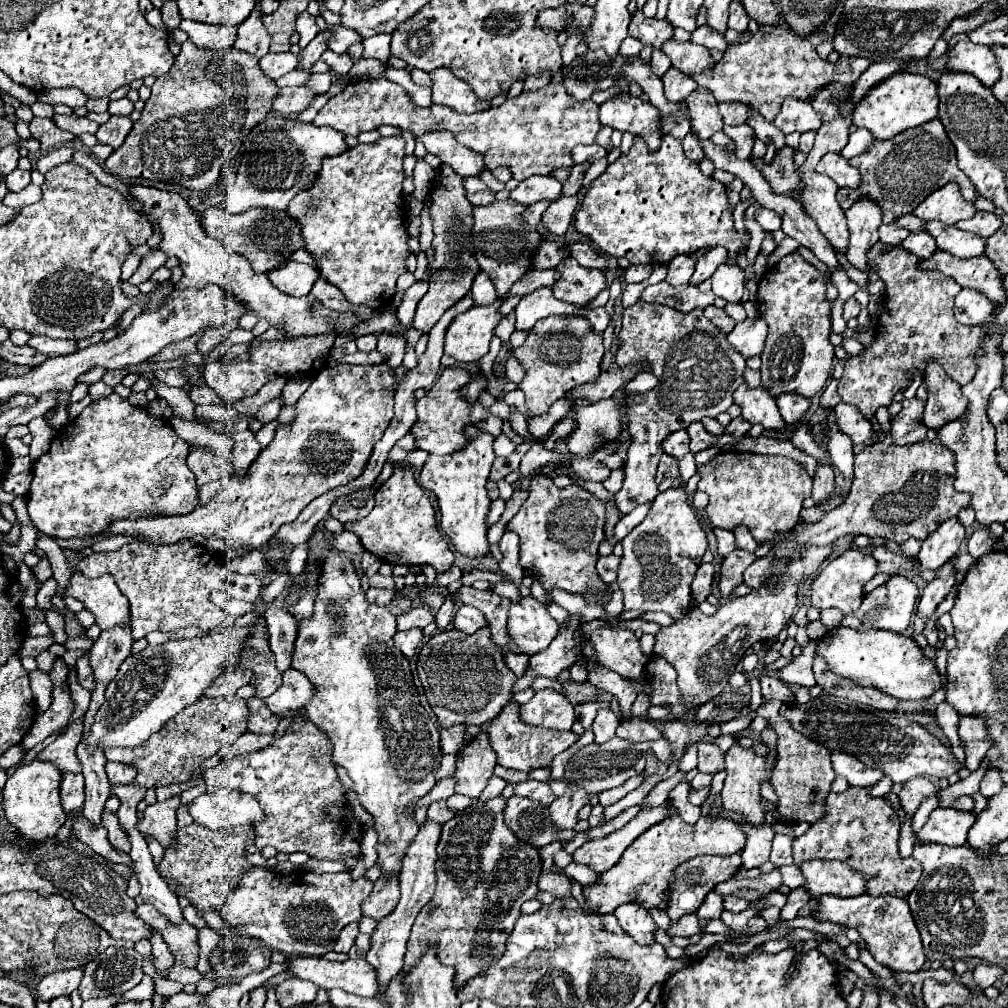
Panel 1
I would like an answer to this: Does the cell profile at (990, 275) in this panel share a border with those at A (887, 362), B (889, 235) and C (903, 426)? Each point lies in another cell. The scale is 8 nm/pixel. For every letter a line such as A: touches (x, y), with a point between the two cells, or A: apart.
A: touches (940, 273)
B: apart
C: apart

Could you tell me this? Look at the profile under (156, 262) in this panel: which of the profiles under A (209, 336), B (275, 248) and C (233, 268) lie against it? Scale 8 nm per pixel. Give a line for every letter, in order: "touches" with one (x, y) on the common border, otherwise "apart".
A: apart
B: apart
C: touches (163, 252)

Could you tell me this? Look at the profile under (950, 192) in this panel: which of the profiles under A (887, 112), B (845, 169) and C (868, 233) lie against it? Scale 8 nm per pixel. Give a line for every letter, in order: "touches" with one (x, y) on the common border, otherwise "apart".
A: apart
B: apart
C: apart

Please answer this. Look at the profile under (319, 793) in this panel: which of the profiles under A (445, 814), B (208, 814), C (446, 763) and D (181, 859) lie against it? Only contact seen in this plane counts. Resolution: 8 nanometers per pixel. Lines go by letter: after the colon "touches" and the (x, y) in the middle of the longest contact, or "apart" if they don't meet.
A: apart
B: touches (247, 793)
C: apart
D: touches (254, 834)

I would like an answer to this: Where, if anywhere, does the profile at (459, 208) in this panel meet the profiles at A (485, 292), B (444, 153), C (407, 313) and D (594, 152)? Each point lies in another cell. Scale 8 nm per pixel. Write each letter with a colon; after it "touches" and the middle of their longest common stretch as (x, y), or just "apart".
A: touches (473, 282)
B: touches (453, 170)
C: touches (419, 300)
D: apart

